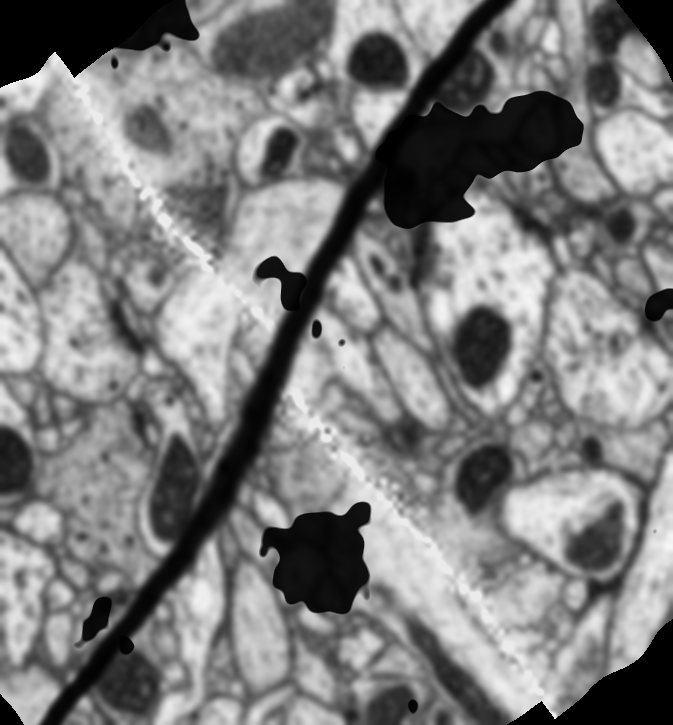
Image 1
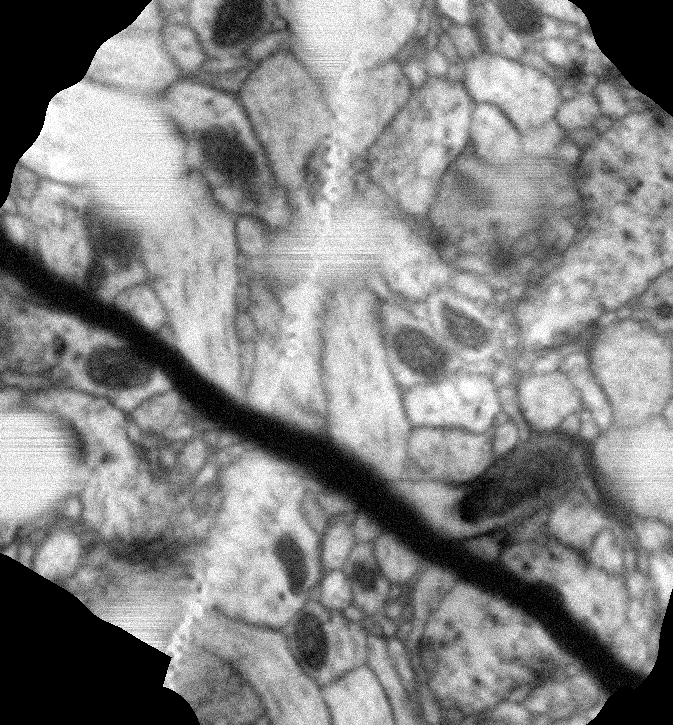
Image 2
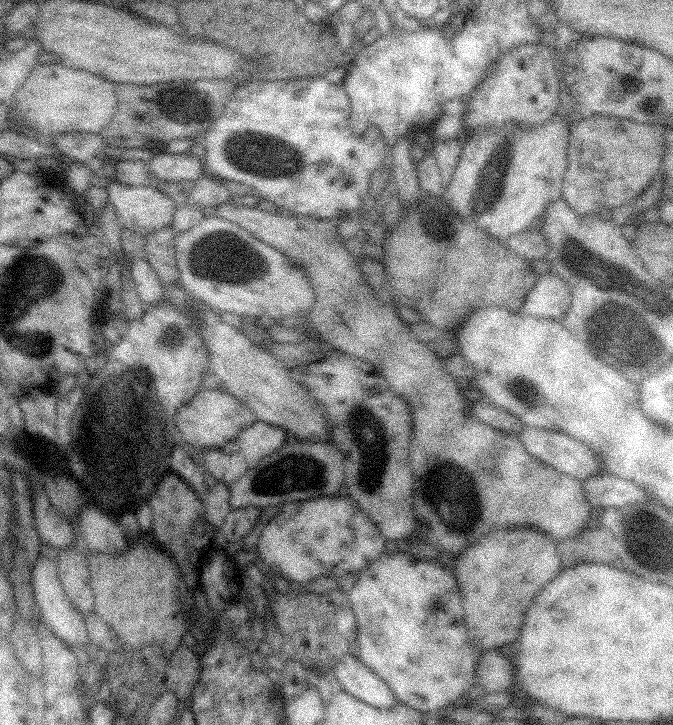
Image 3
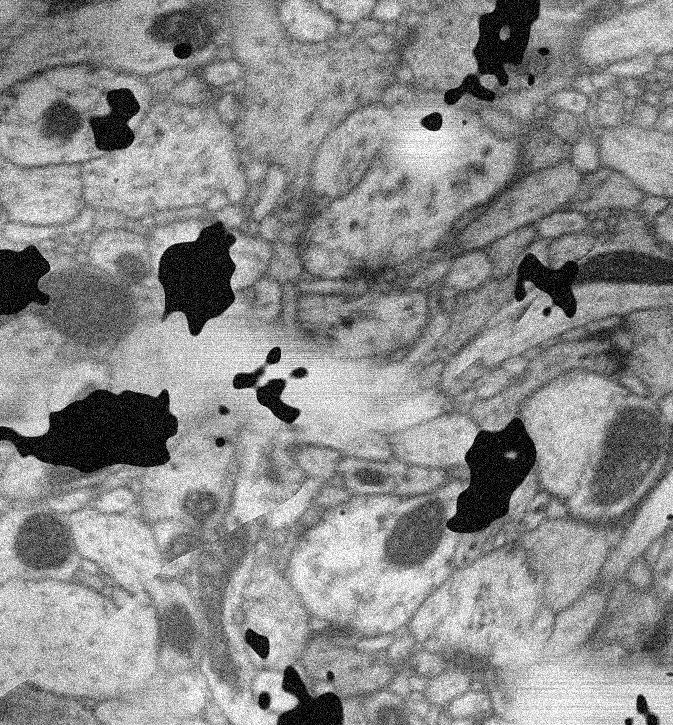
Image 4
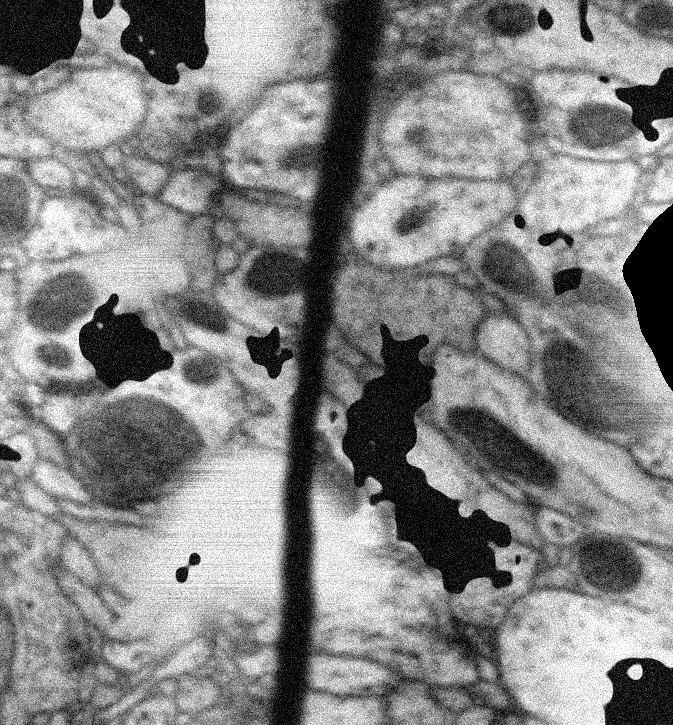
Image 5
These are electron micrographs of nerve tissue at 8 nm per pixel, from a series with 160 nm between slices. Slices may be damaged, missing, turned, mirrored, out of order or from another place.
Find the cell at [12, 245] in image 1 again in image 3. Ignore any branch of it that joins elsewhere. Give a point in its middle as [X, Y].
[606, 162]

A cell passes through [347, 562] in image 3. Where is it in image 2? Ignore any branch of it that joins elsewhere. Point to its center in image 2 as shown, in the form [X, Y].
[410, 266]

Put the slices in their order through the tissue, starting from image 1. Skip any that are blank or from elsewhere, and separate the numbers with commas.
1, 4, 5, 3, 2

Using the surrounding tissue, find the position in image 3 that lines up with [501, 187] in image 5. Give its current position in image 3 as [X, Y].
[545, 164]

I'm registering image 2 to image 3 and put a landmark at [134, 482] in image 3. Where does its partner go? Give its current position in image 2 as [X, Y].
[560, 434]

